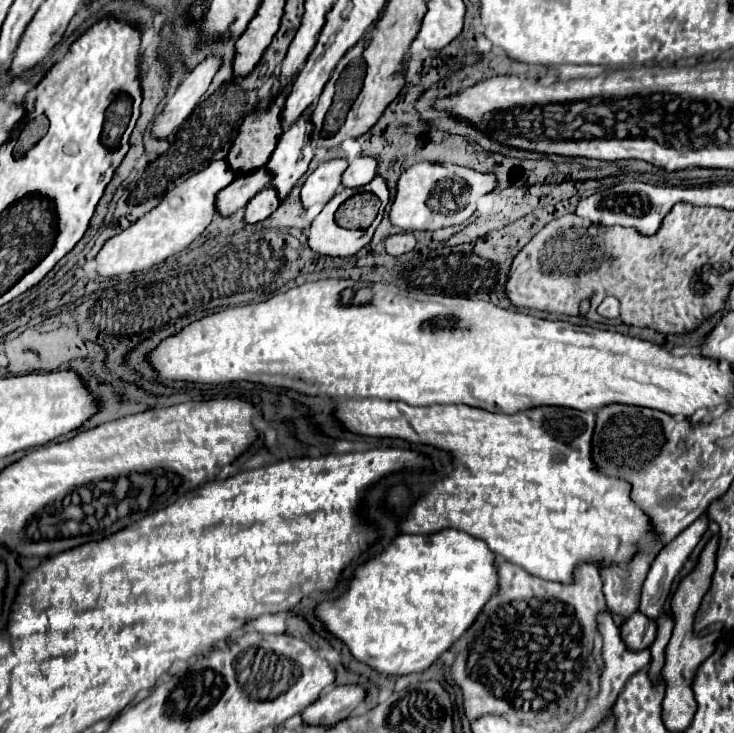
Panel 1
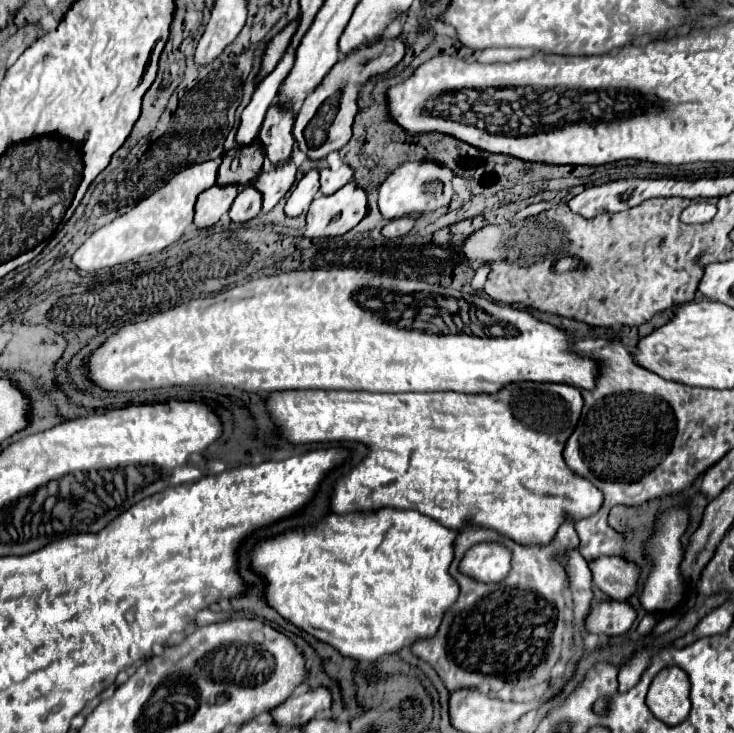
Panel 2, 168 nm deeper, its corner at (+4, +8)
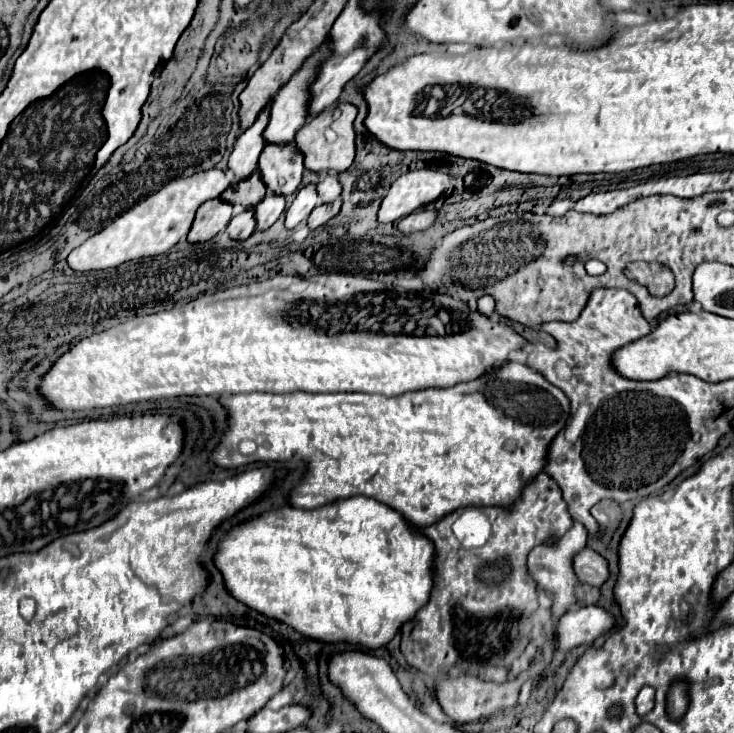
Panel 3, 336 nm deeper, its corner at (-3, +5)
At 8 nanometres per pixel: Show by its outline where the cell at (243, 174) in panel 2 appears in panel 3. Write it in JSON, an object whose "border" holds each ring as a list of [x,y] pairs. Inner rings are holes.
{"border":[[[255,171],[253,175],[249,175],[247,179],[241,179],[237,183],[231,183],[227,187],[227,191],[223,191],[221,199],[231,203],[231,205],[243,205],[243,207],[253,207],[257,205],[267,193],[265,183],[261,181],[259,171]]]}

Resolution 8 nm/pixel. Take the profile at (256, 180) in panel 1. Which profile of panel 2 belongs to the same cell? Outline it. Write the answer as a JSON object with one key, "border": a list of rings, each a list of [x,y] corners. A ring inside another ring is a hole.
{"border":[[[212,186],[204,190],[198,200],[196,200],[196,214],[194,214],[194,224],[198,228],[208,228],[220,220],[222,214],[226,214],[238,194],[236,186],[220,188]]]}

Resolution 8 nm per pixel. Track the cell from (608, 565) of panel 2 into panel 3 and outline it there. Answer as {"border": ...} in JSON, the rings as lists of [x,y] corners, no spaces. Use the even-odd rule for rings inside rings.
{"border":[[[589,547],[575,555],[573,567],[575,567],[577,579],[585,581],[593,587],[601,587],[611,575],[609,573],[609,563],[605,561],[605,557],[601,557],[597,551],[593,551]]]}

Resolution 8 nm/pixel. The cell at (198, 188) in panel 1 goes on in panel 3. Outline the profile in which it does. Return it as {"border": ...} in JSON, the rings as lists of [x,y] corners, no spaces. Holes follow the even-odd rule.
{"border":[[[209,169],[195,173],[187,179],[175,179],[165,185],[161,191],[153,193],[131,211],[117,217],[97,235],[89,237],[83,245],[73,249],[67,257],[67,263],[73,271],[93,271],[93,269],[111,269],[125,261],[153,257],[169,251],[187,235],[195,219],[195,211],[201,203],[219,197],[229,185],[229,177],[221,169]]]}

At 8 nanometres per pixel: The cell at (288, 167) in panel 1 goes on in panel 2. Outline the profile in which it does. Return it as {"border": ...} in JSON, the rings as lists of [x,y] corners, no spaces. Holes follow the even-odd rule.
{"border":[[[292,160],[288,164],[280,164],[280,168],[270,168],[268,172],[260,172],[256,184],[252,184],[262,194],[262,212],[270,212],[280,198],[290,190],[296,176],[296,166]]]}

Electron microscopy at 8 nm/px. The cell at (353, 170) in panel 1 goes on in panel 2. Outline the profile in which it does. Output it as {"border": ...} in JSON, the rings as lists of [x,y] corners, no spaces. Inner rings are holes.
{"border":[[[342,164],[338,170],[330,170],[330,168],[320,170],[320,194],[322,196],[334,194],[338,188],[342,188],[352,180],[352,174],[354,174],[352,168],[346,164]]]}

